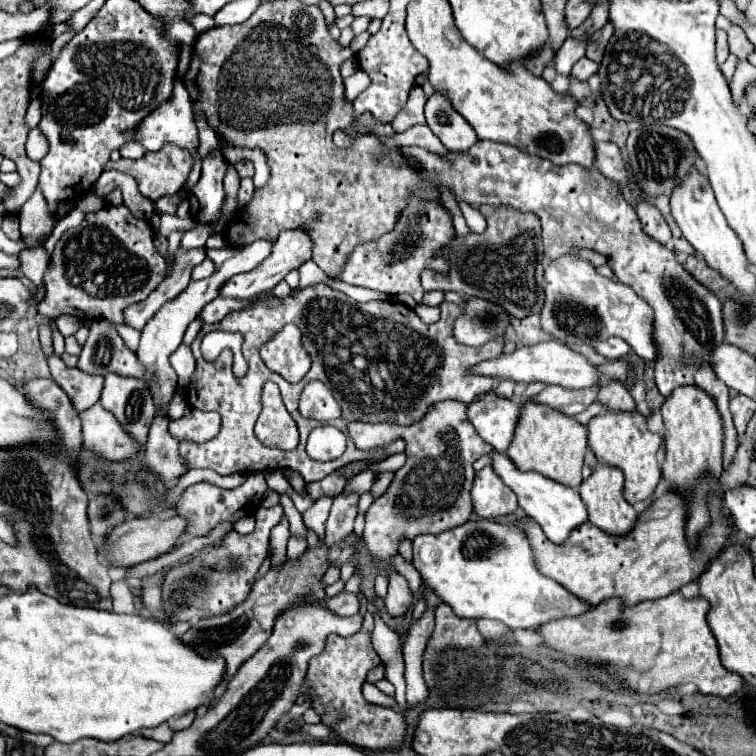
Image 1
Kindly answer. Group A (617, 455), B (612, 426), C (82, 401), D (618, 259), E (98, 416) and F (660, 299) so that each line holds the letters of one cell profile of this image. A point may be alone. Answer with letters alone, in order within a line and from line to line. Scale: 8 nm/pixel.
A B
C
D F
E

